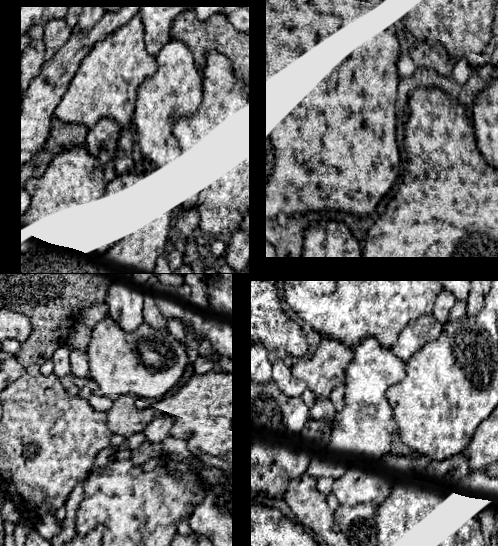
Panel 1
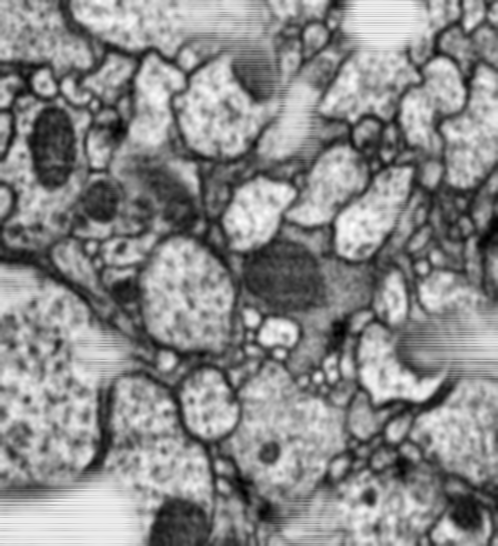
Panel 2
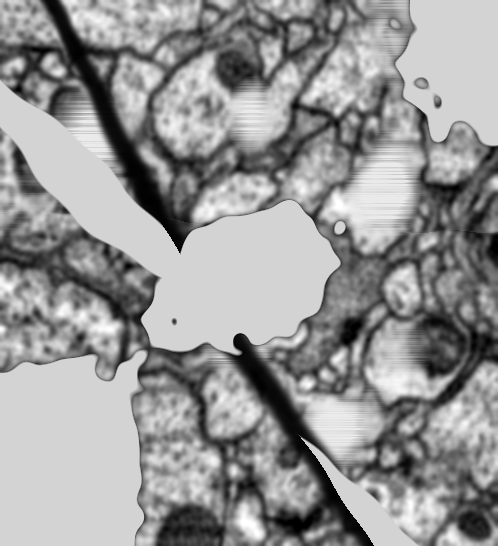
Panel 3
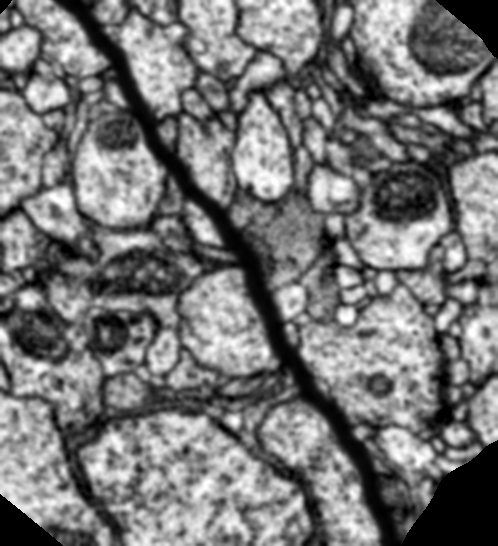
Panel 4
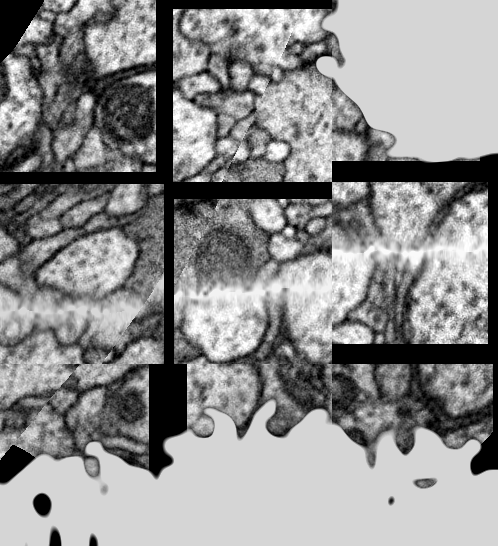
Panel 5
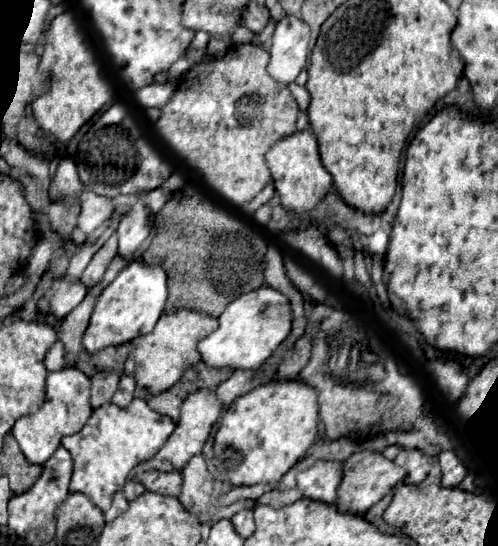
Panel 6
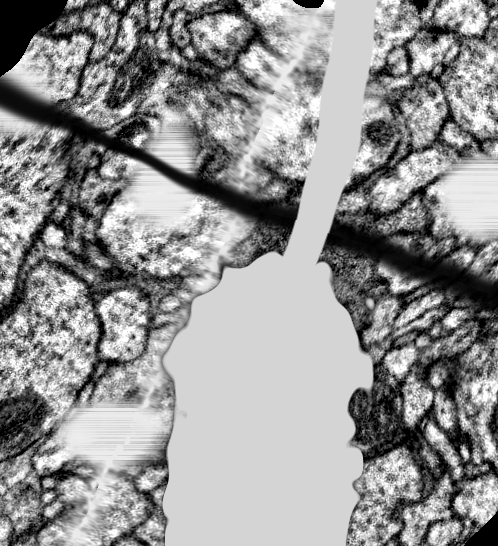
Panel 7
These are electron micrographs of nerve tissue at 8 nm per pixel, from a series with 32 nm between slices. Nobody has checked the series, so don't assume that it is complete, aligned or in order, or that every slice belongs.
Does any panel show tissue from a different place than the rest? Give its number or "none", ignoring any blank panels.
none

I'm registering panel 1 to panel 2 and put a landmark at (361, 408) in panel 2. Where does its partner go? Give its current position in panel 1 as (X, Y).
(125, 409)

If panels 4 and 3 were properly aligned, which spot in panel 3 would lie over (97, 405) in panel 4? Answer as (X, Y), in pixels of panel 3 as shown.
(51, 244)

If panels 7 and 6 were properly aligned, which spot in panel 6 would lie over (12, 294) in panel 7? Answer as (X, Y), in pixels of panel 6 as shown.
(406, 161)

